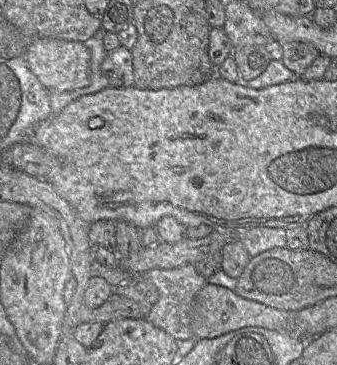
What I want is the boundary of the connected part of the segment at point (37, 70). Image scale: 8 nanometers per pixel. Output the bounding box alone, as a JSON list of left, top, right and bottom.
[24,38,91,91]

